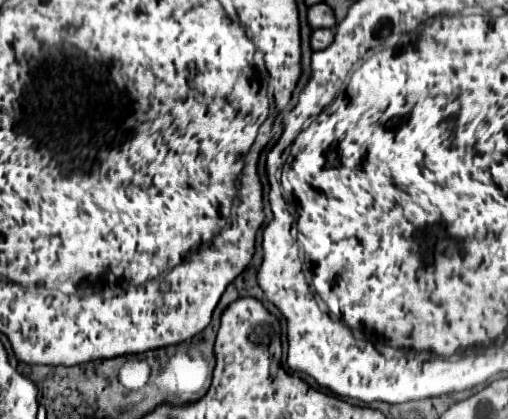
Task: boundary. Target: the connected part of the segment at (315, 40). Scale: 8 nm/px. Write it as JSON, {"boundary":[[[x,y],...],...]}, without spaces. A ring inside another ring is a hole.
{"boundary":[[[330,28],[314,30],[310,36],[310,46],[312,46],[312,50],[324,50],[332,40],[334,40],[334,30],[330,30]]]}

